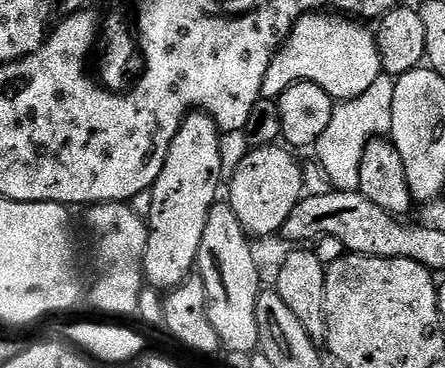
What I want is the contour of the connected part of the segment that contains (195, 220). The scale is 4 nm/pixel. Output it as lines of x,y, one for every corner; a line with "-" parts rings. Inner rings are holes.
190,113
182,119
179,131
167,149
167,161
151,188
153,200
147,214
147,249
143,253
143,279
160,293
168,293
190,278
197,266
199,241
207,225
209,210
218,202
217,174
221,171
221,143
213,120

